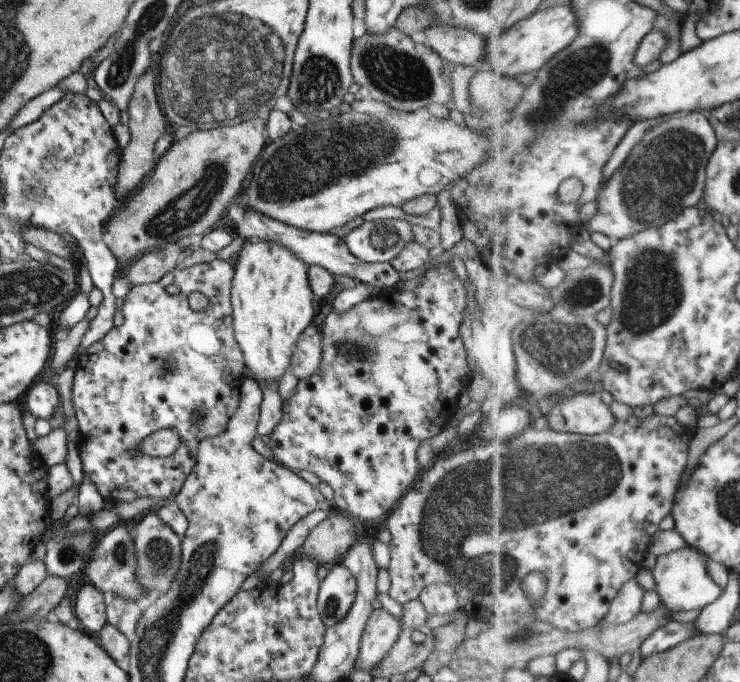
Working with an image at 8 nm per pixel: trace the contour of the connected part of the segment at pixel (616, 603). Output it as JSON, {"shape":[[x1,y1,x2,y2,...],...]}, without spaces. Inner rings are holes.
{"shape":[[635,578,628,580,628,583,621,588,619,595,613,601,609,614,605,616,601,624,608,623,611,626,618,626,633,620,641,612,641,602,643,602,646,591,637,584]]}

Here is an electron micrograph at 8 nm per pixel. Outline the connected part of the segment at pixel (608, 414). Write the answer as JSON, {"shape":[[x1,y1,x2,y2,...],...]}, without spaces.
{"shape":[[577,393,551,406,559,406,566,419,566,431,577,435,597,436,609,433,616,424,611,408,603,403,600,394]]}

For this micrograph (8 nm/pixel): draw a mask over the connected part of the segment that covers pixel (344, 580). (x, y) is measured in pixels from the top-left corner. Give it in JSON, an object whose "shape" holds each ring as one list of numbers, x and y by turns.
{"shape":[[340,561,335,562,325,578,318,583,316,593,316,612,325,628,339,623,347,615,354,600,355,590,356,583,352,575]]}

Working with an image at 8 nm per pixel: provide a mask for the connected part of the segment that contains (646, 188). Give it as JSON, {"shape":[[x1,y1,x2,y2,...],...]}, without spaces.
{"shape":[[699,111,675,114,648,131,629,154,627,161,601,188,597,198,598,212,587,224,589,234,605,234,614,242,629,239,653,226,662,226,677,218,704,199,706,172,713,154,720,146,719,138,708,120,708,115]]}

